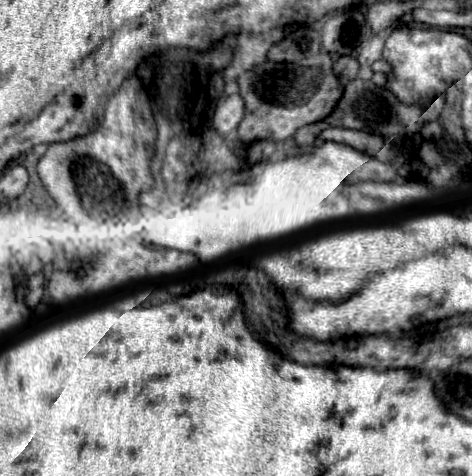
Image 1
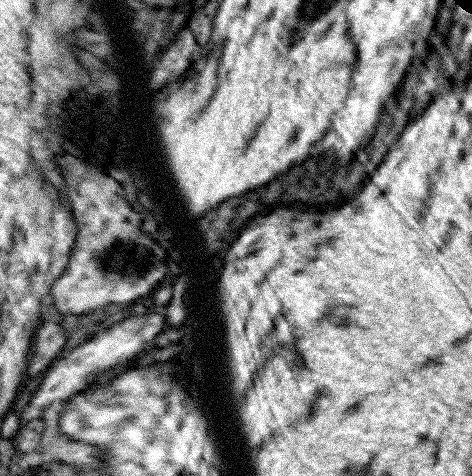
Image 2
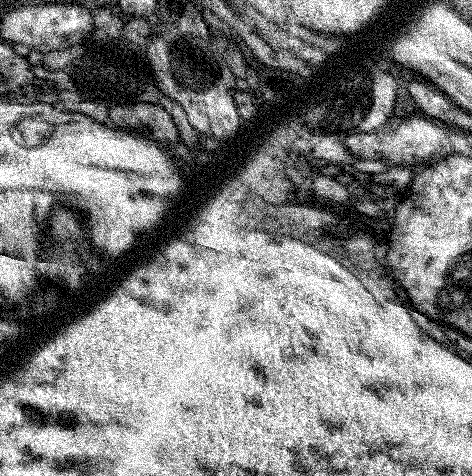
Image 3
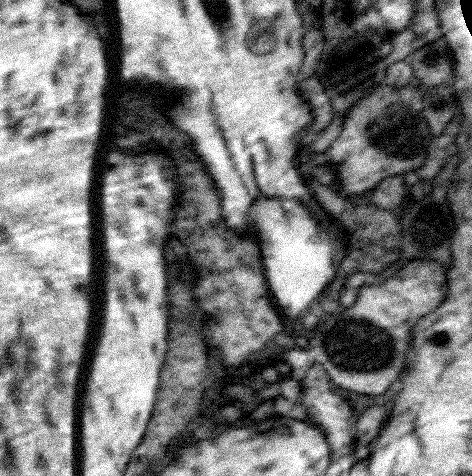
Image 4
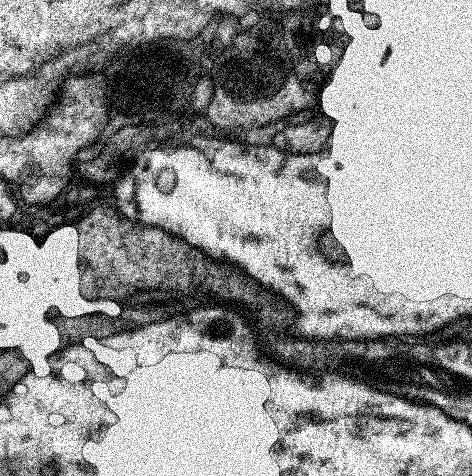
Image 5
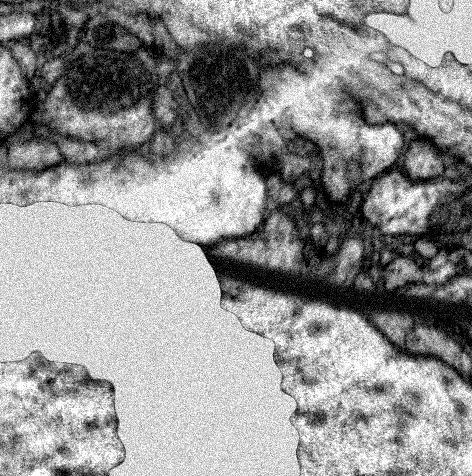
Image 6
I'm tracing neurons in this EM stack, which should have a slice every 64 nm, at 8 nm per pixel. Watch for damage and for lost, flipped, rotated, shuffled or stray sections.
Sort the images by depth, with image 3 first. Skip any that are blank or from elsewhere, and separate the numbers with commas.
3, 4, 1, 2, 5, 6

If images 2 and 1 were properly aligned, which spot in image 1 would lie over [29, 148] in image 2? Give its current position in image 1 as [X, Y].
[116, 47]

